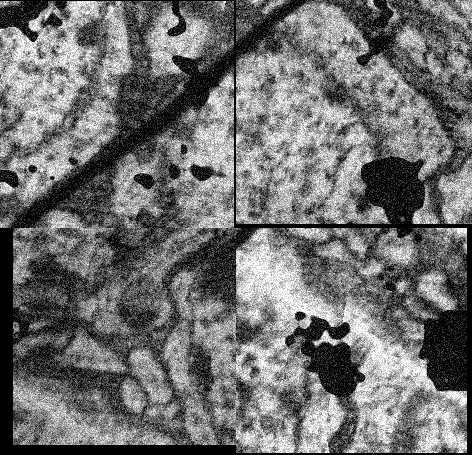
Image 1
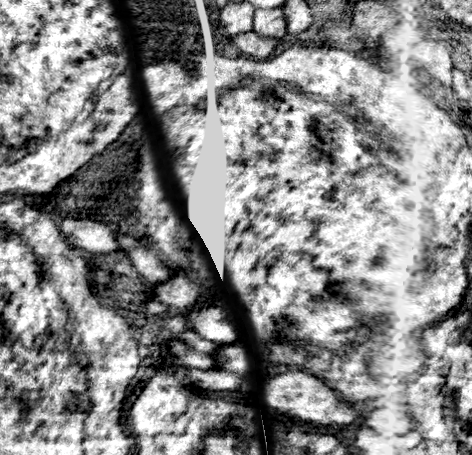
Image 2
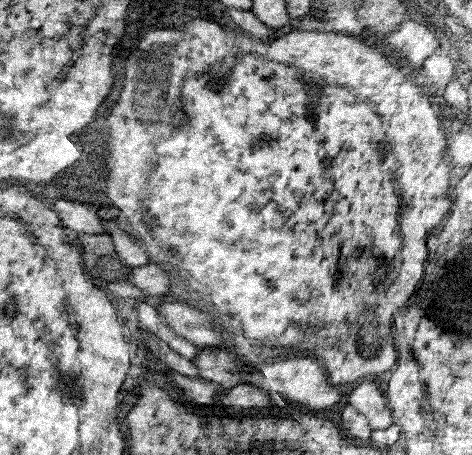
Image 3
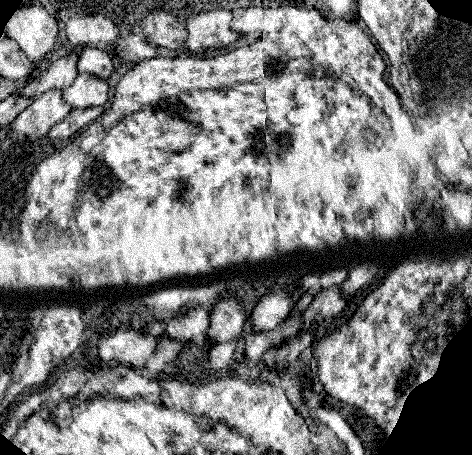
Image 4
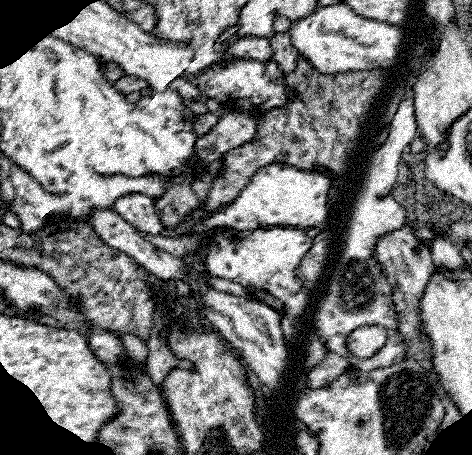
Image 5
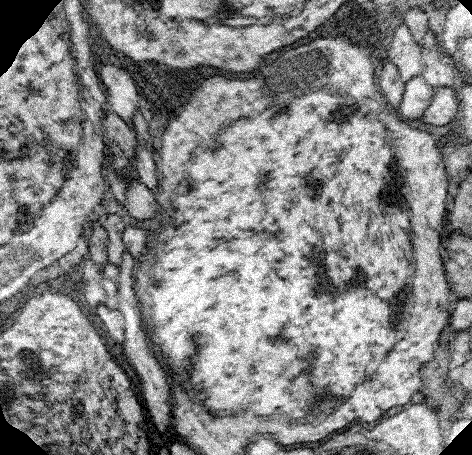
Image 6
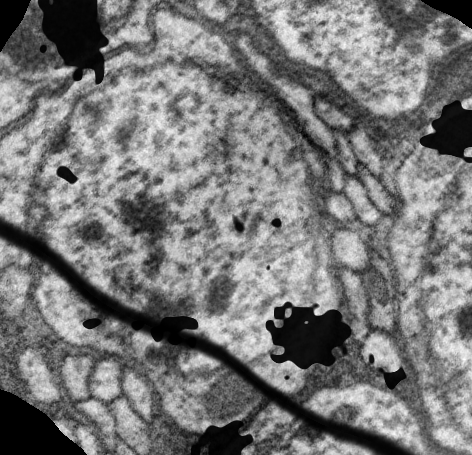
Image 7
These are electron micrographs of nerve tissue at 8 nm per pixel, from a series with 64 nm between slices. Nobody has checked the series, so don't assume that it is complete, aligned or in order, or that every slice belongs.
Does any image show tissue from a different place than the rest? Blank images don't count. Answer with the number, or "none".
5

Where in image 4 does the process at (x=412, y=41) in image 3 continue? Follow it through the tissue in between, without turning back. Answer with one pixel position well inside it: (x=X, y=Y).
(x=208, y=31)

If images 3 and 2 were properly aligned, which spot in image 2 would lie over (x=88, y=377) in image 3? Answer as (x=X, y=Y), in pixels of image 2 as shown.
(x=92, y=392)

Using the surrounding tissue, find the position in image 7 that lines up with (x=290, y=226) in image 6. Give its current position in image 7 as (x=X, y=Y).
(x=183, y=251)

